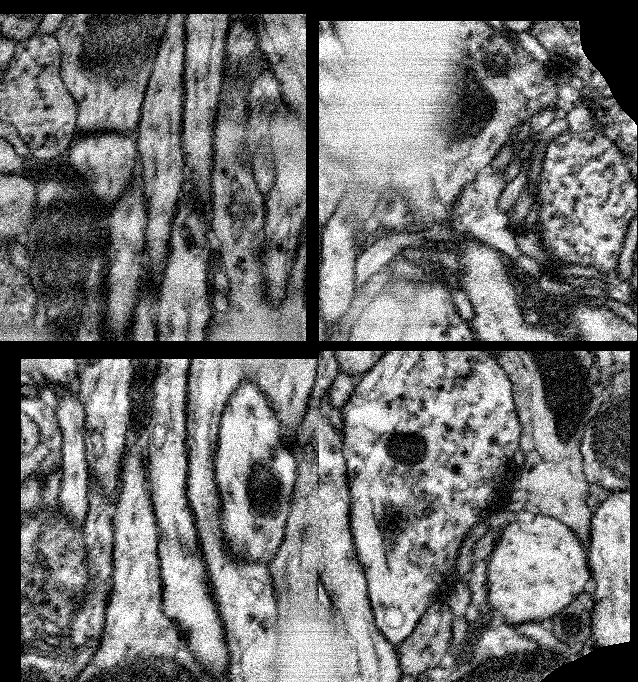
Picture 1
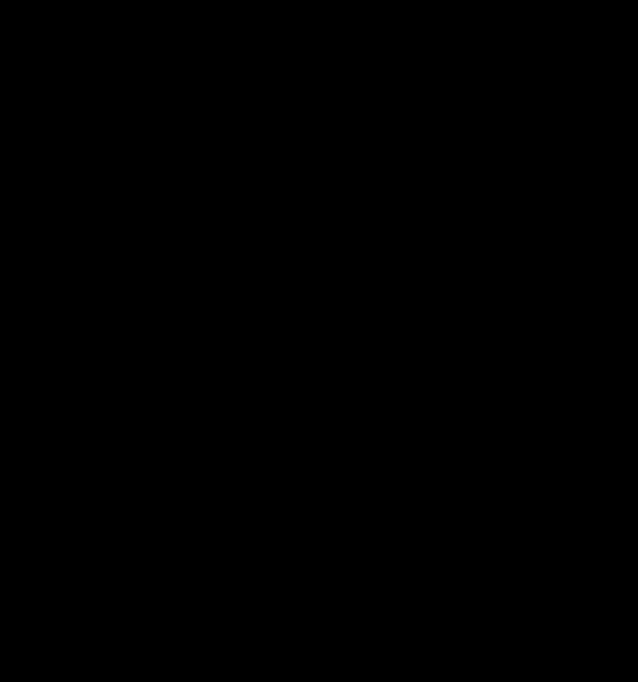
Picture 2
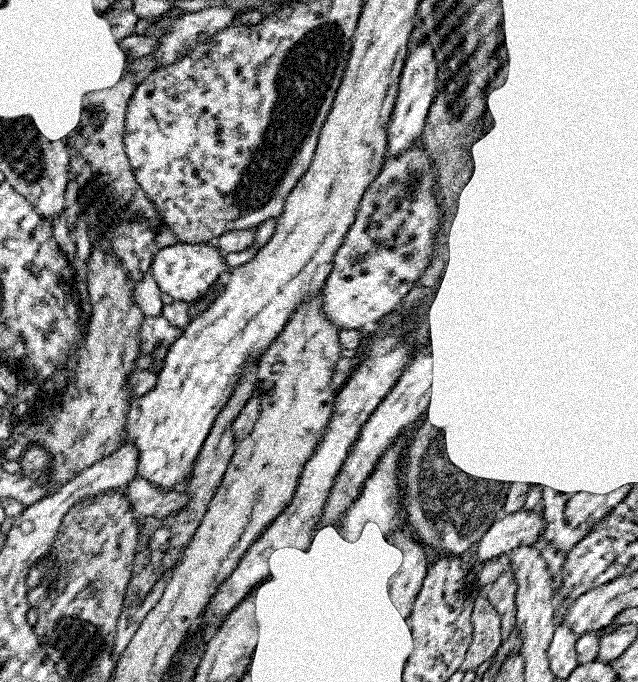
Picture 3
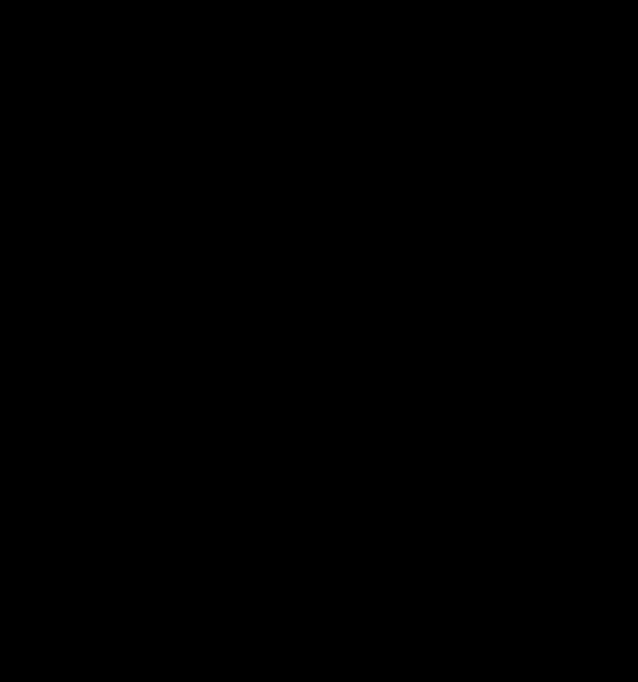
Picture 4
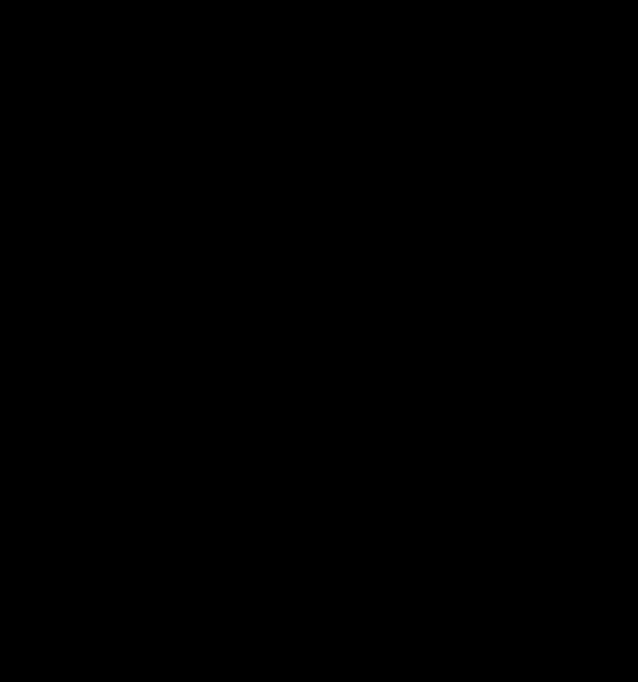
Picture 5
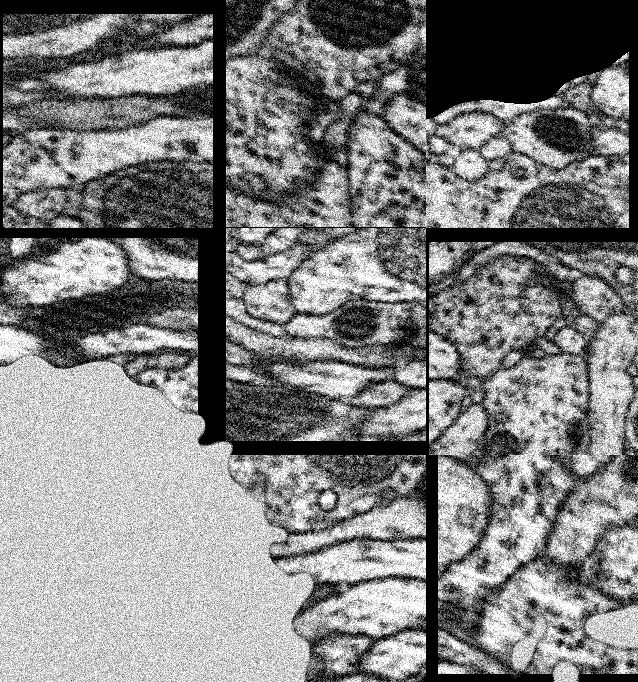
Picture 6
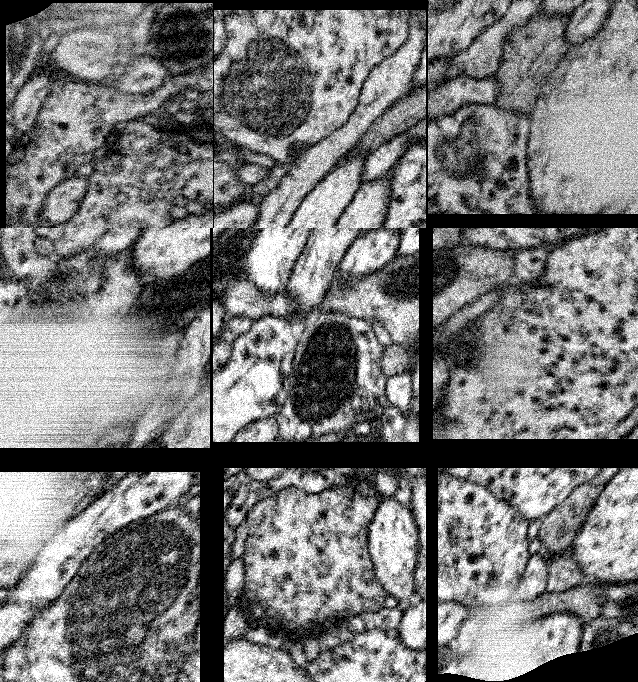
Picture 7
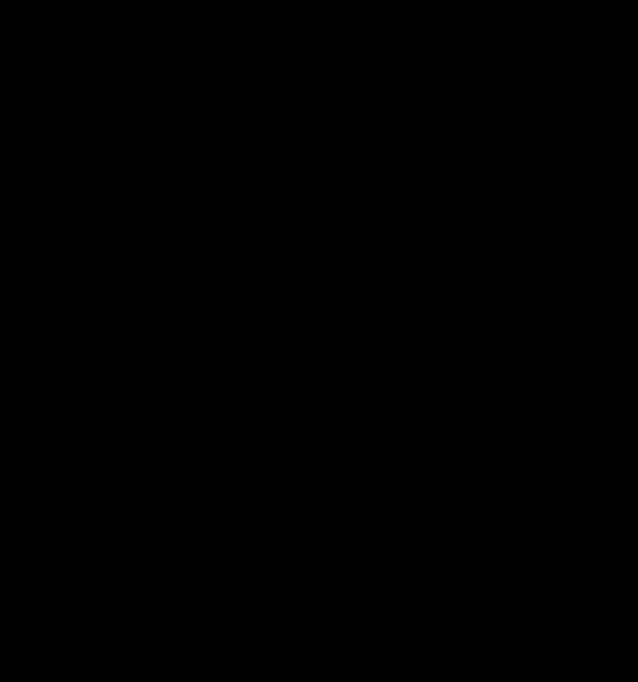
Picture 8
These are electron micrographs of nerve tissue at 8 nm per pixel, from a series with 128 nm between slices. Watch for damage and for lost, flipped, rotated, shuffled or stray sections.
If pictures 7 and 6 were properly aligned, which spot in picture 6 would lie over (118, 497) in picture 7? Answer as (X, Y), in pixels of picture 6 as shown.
(113, 141)

